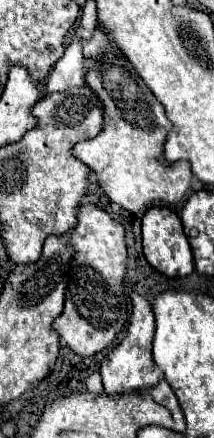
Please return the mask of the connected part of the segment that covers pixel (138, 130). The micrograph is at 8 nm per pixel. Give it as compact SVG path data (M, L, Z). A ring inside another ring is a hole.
M96 24L90 40L80 40L86 56L84 84L92 88L104 106L104 128L100 136L78 142L74 156L82 160L96 176L106 196L132 214L144 214L152 206L180 208L190 192L190 164L168 162L162 154L162 134L172 130L164 106L152 96L126 56L112 44L112 38Z

